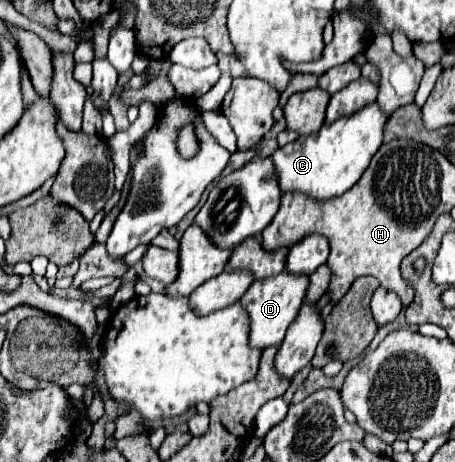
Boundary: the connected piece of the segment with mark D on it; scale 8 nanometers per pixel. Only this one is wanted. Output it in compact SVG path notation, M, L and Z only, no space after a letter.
M282 272L274 278L256 280L248 288L248 292L242 296L242 306L250 314L250 328L252 328L250 330L250 346L256 346L256 348L280 346L288 326L298 316L300 304L306 296L308 282L310 282L308 276L296 276L296 274L290 274L290 272Z

